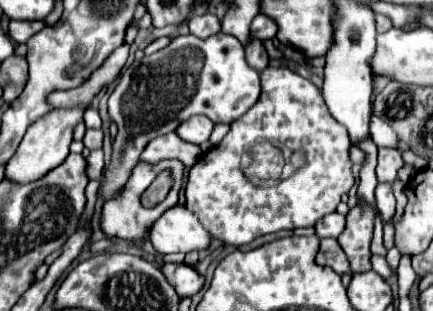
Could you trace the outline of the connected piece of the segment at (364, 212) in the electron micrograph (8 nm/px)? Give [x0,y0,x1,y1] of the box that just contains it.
[337,202,377,272]

